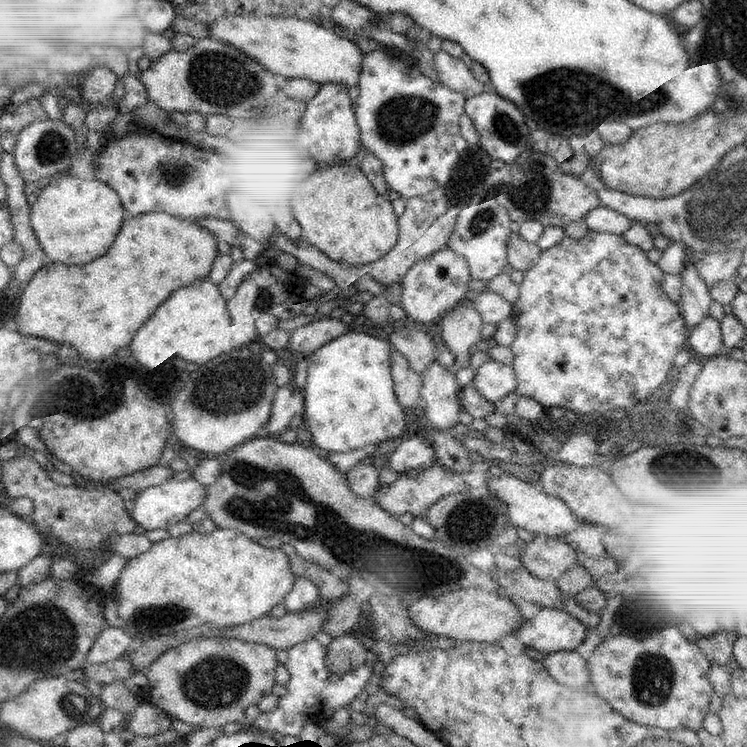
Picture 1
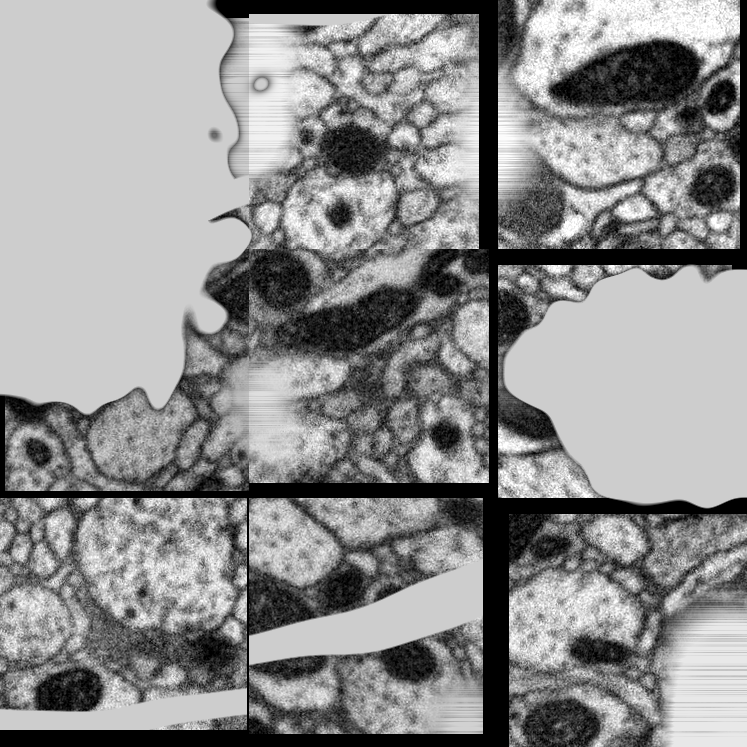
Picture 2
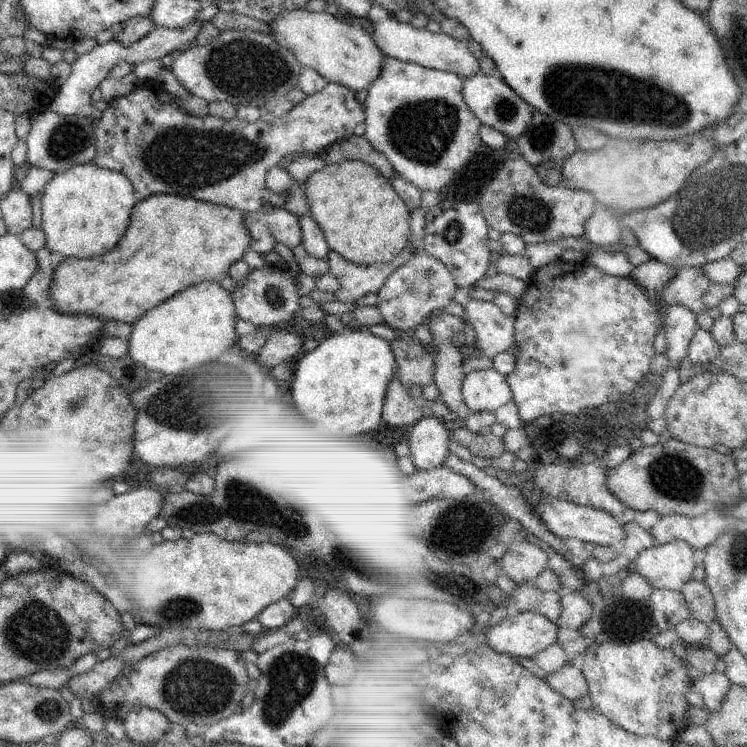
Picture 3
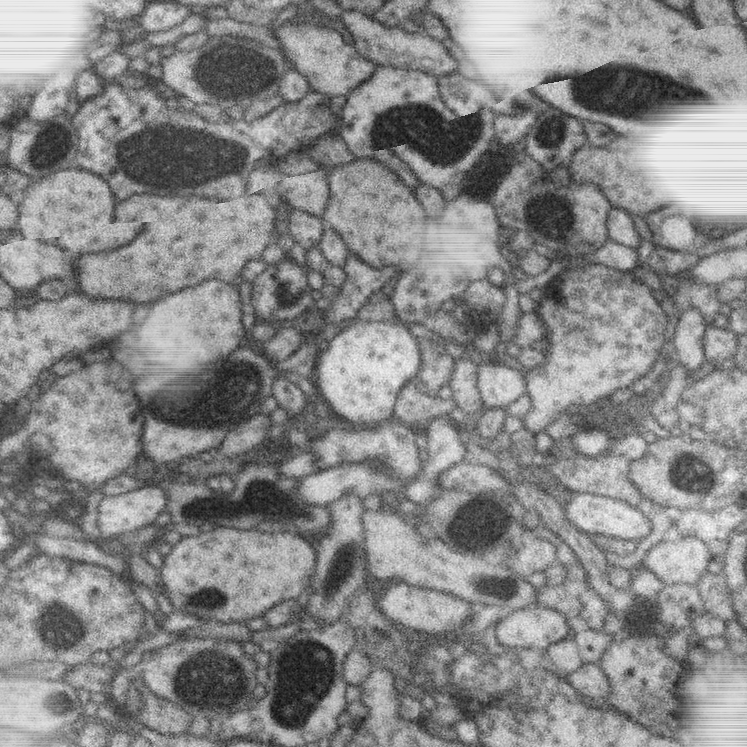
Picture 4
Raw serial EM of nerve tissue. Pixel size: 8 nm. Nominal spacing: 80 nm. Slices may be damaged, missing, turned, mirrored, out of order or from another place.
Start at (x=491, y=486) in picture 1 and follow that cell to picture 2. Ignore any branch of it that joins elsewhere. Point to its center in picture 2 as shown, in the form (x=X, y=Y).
(x=455, y=45)

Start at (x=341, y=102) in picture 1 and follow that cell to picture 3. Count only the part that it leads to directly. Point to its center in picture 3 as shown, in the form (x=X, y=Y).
(x=148, y=136)

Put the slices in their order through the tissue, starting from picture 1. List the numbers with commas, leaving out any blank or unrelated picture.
1, 2, 3, 4

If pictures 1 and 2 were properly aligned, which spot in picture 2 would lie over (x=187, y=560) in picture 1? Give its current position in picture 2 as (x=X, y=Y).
(x=587, y=600)

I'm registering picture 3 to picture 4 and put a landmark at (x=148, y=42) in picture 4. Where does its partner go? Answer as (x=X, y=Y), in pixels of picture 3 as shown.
(x=164, y=38)

